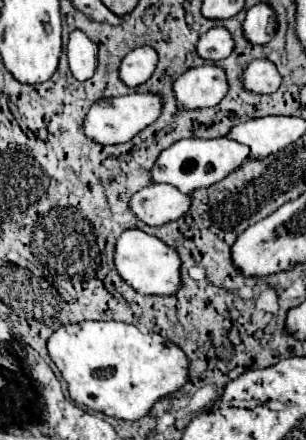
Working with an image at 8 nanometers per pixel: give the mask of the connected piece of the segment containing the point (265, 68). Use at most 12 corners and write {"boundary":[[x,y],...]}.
{"boundary":[[254,60],[242,70],[242,88],[276,92],[282,76],[270,60]]}

